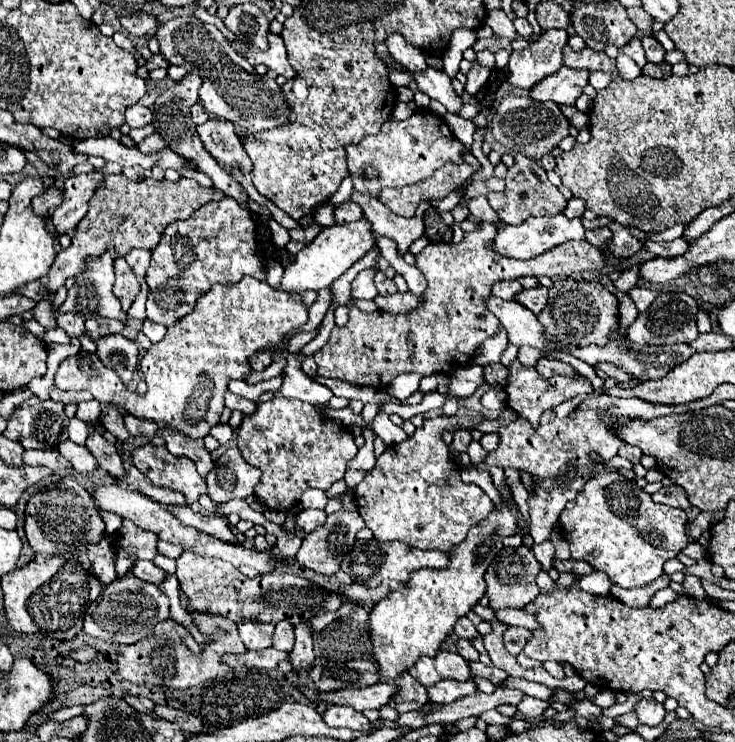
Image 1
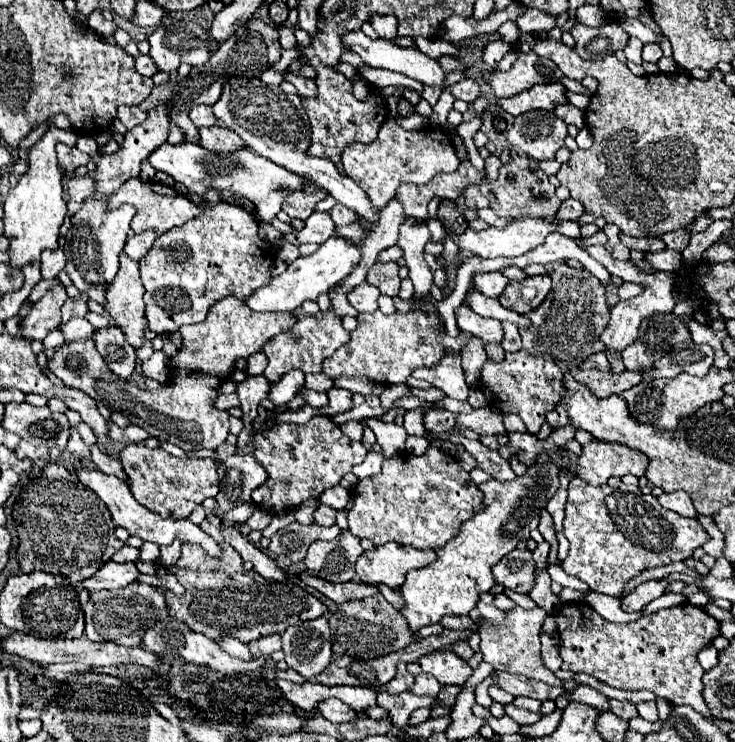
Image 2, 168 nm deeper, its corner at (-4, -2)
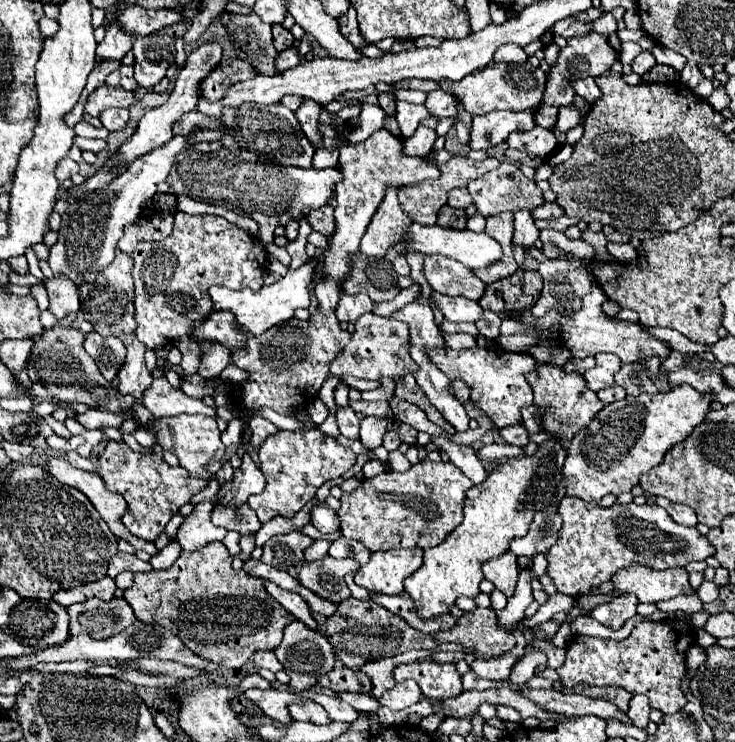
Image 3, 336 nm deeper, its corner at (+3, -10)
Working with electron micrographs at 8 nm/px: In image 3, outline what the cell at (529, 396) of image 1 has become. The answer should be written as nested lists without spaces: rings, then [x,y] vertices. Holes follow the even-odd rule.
[[[443,346],[437,352],[425,350],[425,354],[429,354],[429,360],[433,360],[435,366],[449,378],[449,386],[447,386],[449,394],[455,396],[453,380],[455,378],[463,380],[471,390],[469,400],[475,406],[479,406],[497,424],[497,428],[517,424],[521,420],[521,408],[533,404],[533,390],[527,384],[525,374],[535,370],[535,360],[525,352],[521,354],[505,352],[499,346],[491,346],[489,350],[479,348],[479,346],[465,348],[465,350],[453,350],[449,346]]]

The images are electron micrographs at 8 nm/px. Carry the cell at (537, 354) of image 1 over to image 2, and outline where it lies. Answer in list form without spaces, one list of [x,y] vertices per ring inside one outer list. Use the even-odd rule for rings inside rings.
[[[558,264],[552,274],[552,290],[546,300],[528,314],[532,326],[520,328],[522,346],[528,354],[552,360],[562,372],[580,366],[590,354],[604,352],[600,334],[608,326],[610,306],[606,302],[606,286],[588,270],[576,270],[568,264]]]

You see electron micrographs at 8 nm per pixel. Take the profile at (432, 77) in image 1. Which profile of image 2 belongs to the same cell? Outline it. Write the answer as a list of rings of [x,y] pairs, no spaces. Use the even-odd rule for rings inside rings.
[[[360,30],[342,36],[342,42],[350,46],[350,50],[356,52],[368,66],[400,72],[408,78],[422,82],[424,86],[444,88],[446,72],[438,66],[436,60],[428,58],[418,48],[402,48],[388,40],[370,40]]]

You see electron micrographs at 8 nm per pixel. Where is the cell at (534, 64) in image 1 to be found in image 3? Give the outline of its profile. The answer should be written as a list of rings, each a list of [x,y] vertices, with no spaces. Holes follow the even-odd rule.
[[[491,62],[483,70],[477,70],[469,76],[465,76],[459,82],[449,82],[441,80],[439,86],[441,90],[449,92],[453,98],[457,98],[465,112],[471,116],[477,114],[487,114],[491,110],[531,110],[541,104],[543,92],[547,84],[547,74],[541,68],[533,68],[529,62],[525,64],[509,64],[509,62]]]

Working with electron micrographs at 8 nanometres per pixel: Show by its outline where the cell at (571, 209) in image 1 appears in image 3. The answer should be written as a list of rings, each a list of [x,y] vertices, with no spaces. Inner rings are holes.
[[[545,202],[545,204],[541,204],[537,210],[531,212],[533,218],[559,218],[559,216],[563,216],[563,214],[565,214],[565,212],[561,210],[561,206],[559,206],[557,202]]]

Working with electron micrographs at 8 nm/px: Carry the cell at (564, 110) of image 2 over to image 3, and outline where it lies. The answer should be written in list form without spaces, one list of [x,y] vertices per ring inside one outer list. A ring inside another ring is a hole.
[[[541,104],[537,108],[537,118],[535,118],[535,124],[541,126],[541,128],[553,128],[557,122],[557,108],[555,106],[547,106],[547,104]]]

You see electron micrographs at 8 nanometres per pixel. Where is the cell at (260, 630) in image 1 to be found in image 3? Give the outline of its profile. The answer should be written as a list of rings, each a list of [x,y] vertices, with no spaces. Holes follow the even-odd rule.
[[[259,650],[255,656],[253,656],[253,662],[255,662],[255,666],[259,666],[259,668],[267,668],[267,670],[271,670],[271,672],[279,672],[283,666],[279,664],[279,660],[275,658],[275,654],[273,652],[269,652],[269,650]]]

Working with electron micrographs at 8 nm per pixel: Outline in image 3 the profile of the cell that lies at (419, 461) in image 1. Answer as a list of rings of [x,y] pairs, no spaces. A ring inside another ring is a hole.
[[[423,460],[407,472],[383,472],[375,478],[361,480],[359,488],[347,496],[341,496],[341,508],[337,510],[341,518],[341,534],[363,542],[371,552],[393,550],[393,548],[433,548],[441,544],[449,532],[453,532],[463,520],[465,492],[473,482],[453,464],[453,462],[433,462]]]

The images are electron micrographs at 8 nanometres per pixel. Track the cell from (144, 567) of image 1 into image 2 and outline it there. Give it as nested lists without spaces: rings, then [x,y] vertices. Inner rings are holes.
[[[108,560],[92,578],[84,580],[82,586],[88,592],[98,592],[98,590],[118,590],[124,588],[140,578],[140,572],[134,562],[124,562],[118,564],[114,560]]]

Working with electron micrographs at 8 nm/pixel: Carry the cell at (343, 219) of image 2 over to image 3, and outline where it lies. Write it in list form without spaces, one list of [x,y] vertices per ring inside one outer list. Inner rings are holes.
[[[327,204],[321,210],[313,210],[313,214],[307,216],[307,222],[315,232],[321,232],[323,236],[333,236],[333,230],[335,230],[333,206]]]

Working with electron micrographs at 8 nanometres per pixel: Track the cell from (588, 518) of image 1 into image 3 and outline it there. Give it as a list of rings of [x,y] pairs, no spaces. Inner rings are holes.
[[[565,496],[559,504],[559,514],[563,518],[563,528],[559,532],[559,542],[547,554],[547,574],[557,592],[567,596],[587,594],[591,586],[609,582],[617,570],[629,568],[631,564],[667,570],[677,566],[683,568],[693,560],[705,560],[715,554],[709,540],[697,528],[685,528],[673,522],[659,506],[637,506],[631,502],[601,508],[595,502]]]

